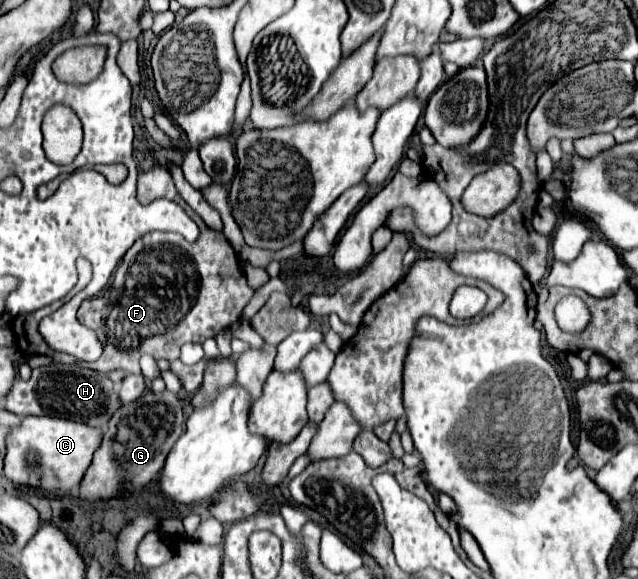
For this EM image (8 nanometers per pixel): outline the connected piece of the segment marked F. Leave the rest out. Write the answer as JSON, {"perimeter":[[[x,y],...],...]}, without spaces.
{"perimeter":[[[163,167],[145,171],[137,179],[139,203],[151,203],[157,197],[165,197],[187,211],[201,229],[199,241],[189,245],[177,233],[149,233],[133,243],[117,267],[119,275],[115,277],[115,283],[105,295],[85,299],[79,307],[79,321],[99,331],[105,349],[103,361],[77,361],[79,367],[89,367],[99,373],[113,369],[139,373],[139,357],[143,353],[149,353],[155,359],[175,361],[179,359],[183,343],[203,343],[207,337],[215,337],[221,329],[239,321],[243,307],[255,295],[229,241],[223,233],[209,229],[203,219],[189,209],[177,193],[171,173]]]}

